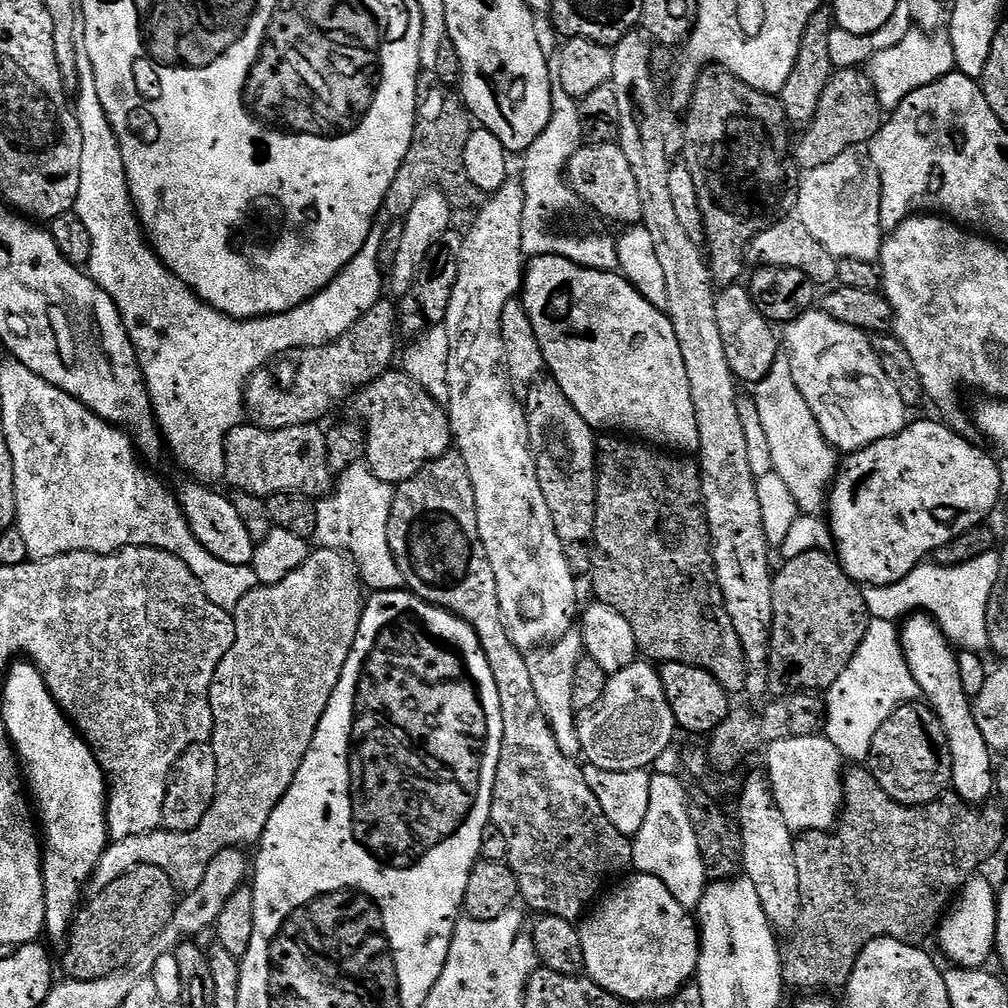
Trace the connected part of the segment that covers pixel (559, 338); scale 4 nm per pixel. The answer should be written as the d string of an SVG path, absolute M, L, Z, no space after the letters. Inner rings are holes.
M533 256L526 264L522 285L522 303L533 324L534 334L537 336L538 346L541 347L550 376L561 387L562 394L573 404L574 410L586 420L592 429L611 430L616 434L637 432L640 435L637 437L649 445L659 446L661 449L671 450L676 454L699 453L698 421L695 417L694 403L691 402L690 383L686 376L686 367L679 350L678 339L675 338L674 326L671 325L667 315L657 305L648 301L631 282L624 279L623 275L616 272L586 269L565 257Z

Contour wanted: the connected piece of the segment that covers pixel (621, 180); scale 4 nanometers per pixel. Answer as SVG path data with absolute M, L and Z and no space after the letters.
M592 142L581 146L567 162L566 179L579 199L584 204L588 203L598 215L624 224L620 226L632 226L641 219L642 202L639 200L634 174L618 143Z

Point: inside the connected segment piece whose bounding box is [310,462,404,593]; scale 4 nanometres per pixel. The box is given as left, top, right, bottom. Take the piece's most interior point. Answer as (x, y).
(352, 518)

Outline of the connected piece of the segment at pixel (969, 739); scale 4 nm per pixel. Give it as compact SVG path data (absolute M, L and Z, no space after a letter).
M915 613L910 616L903 624L905 624L904 628L901 627L900 633L900 644L903 650L904 658L907 661L908 669L911 671L911 676L915 679L919 684L919 688L921 693L925 696L929 707L936 713L936 717L939 718L940 725L943 726L943 734L944 740L947 742L948 752L949 752L949 764L951 765L951 774L949 776L950 786L953 787L955 792L953 792L963 803L966 803L970 806L980 806L983 805L986 801L984 801L988 796L992 796L994 792L994 783L995 783L995 775L993 774L994 768L994 758L992 755L992 751L989 748L988 744L985 742L985 739L982 738L981 731L978 730L978 726L976 721L974 721L974 716L972 712L971 699L965 694L964 687L961 684L960 680L960 666L959 666L959 657L953 648L953 645L949 643L949 641L945 638L944 632L941 631L939 627L935 624L935 621L926 614L923 613Z

